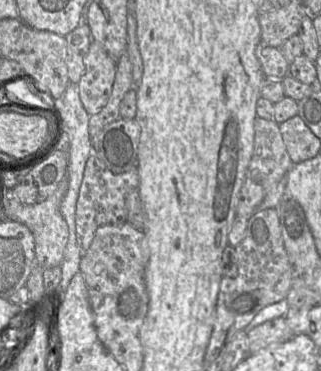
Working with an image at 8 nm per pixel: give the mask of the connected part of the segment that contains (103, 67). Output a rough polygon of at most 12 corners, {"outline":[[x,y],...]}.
{"outline":[[92,41],[78,82],[91,116],[111,95],[116,61]]}

